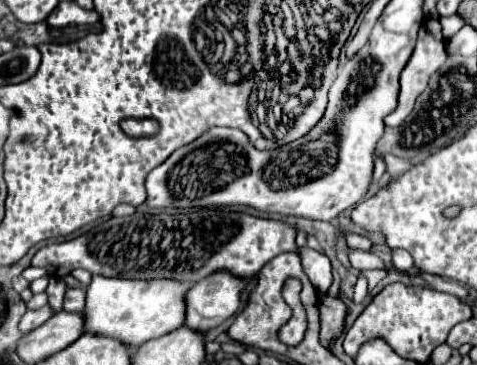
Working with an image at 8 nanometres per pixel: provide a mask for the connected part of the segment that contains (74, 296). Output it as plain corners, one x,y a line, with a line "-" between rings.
81,287
67,289
63,309
71,311
71,313
81,313
83,307
85,307
85,289
81,289

